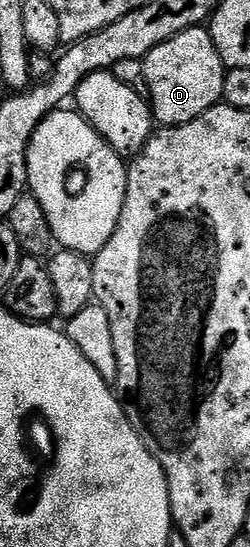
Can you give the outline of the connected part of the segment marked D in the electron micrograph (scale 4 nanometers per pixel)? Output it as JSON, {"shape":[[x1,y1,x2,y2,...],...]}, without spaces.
{"shape":[[205,25,188,28,172,40,152,48,144,59,146,94,155,123,163,127,179,126,196,120,204,112,222,102,227,67]]}

